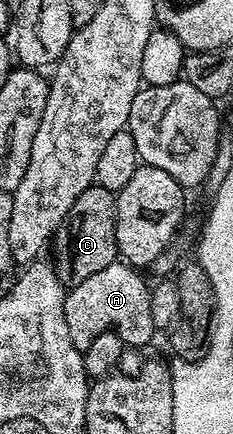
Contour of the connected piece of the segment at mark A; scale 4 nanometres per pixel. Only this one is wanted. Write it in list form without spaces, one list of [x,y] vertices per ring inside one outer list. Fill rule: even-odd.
[[[118,259],[66,292],[65,318],[74,347],[84,351],[97,335],[106,330],[116,332],[129,347],[145,345],[155,336],[149,294],[151,285],[137,273],[140,272],[134,266]]]

